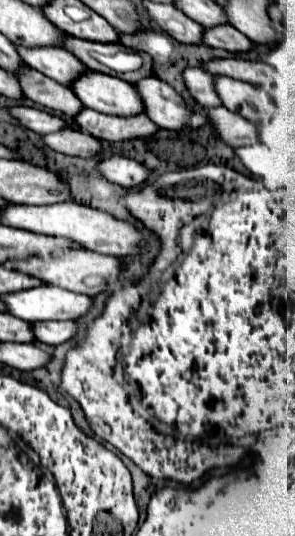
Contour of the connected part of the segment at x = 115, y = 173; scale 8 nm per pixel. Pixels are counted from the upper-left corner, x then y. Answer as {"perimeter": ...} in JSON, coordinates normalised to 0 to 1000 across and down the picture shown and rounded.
{"perimeter":[[[369,291],[369,295],[342,295],[322,306],[322,317],[369,340],[390,340],[417,351],[451,351],[492,340],[492,332],[505,328],[505,317],[437,295],[417,291]]]}

